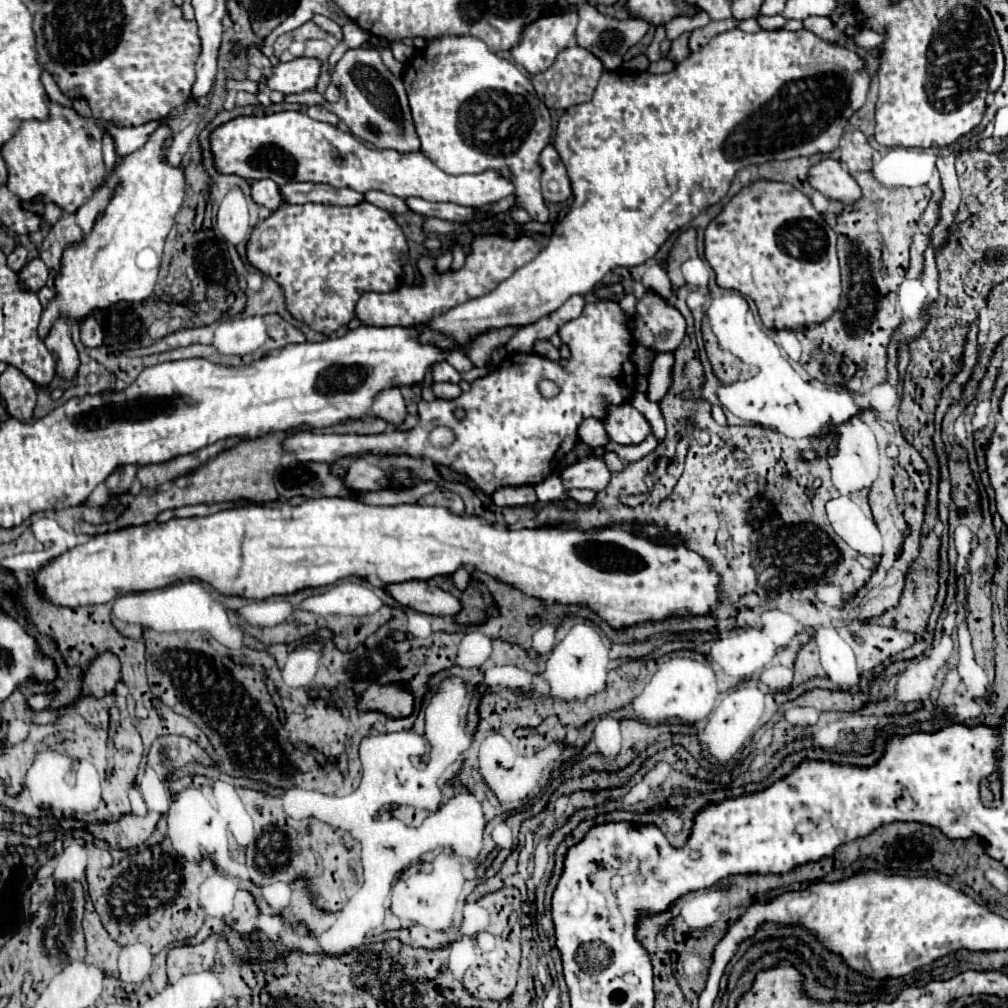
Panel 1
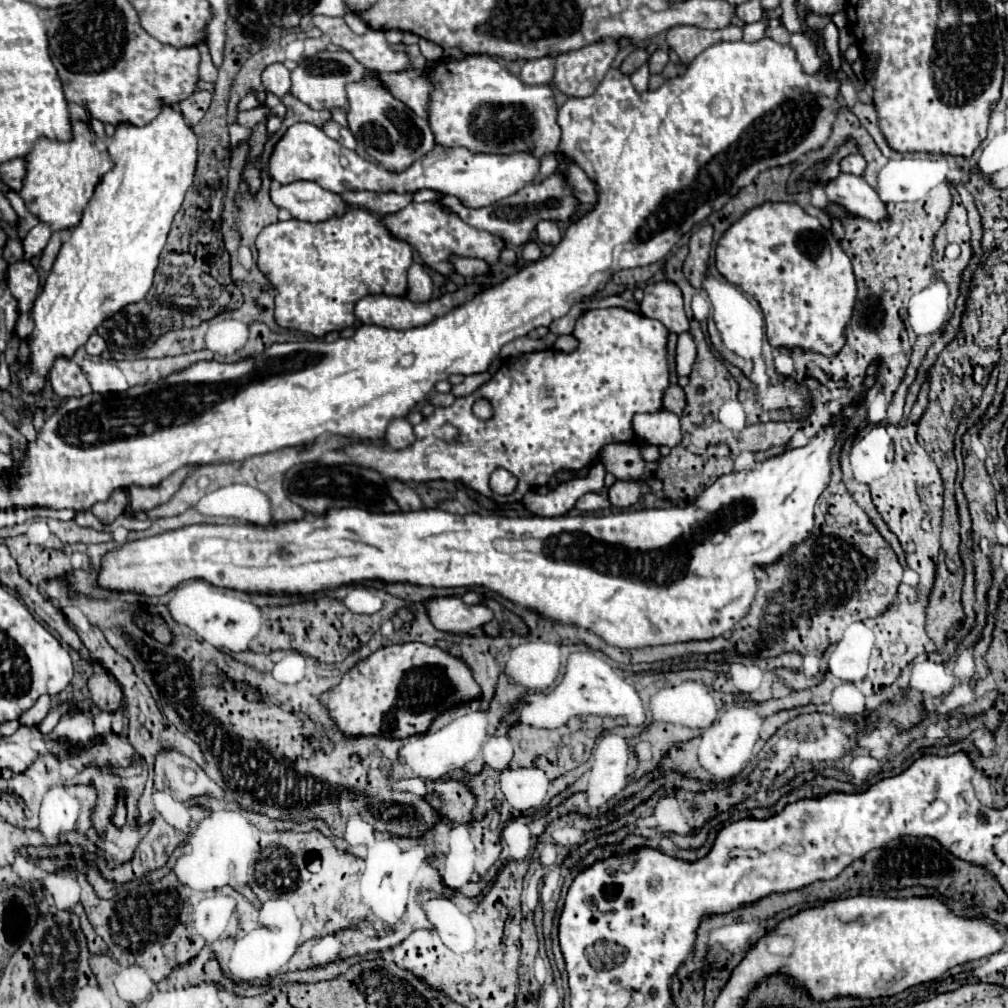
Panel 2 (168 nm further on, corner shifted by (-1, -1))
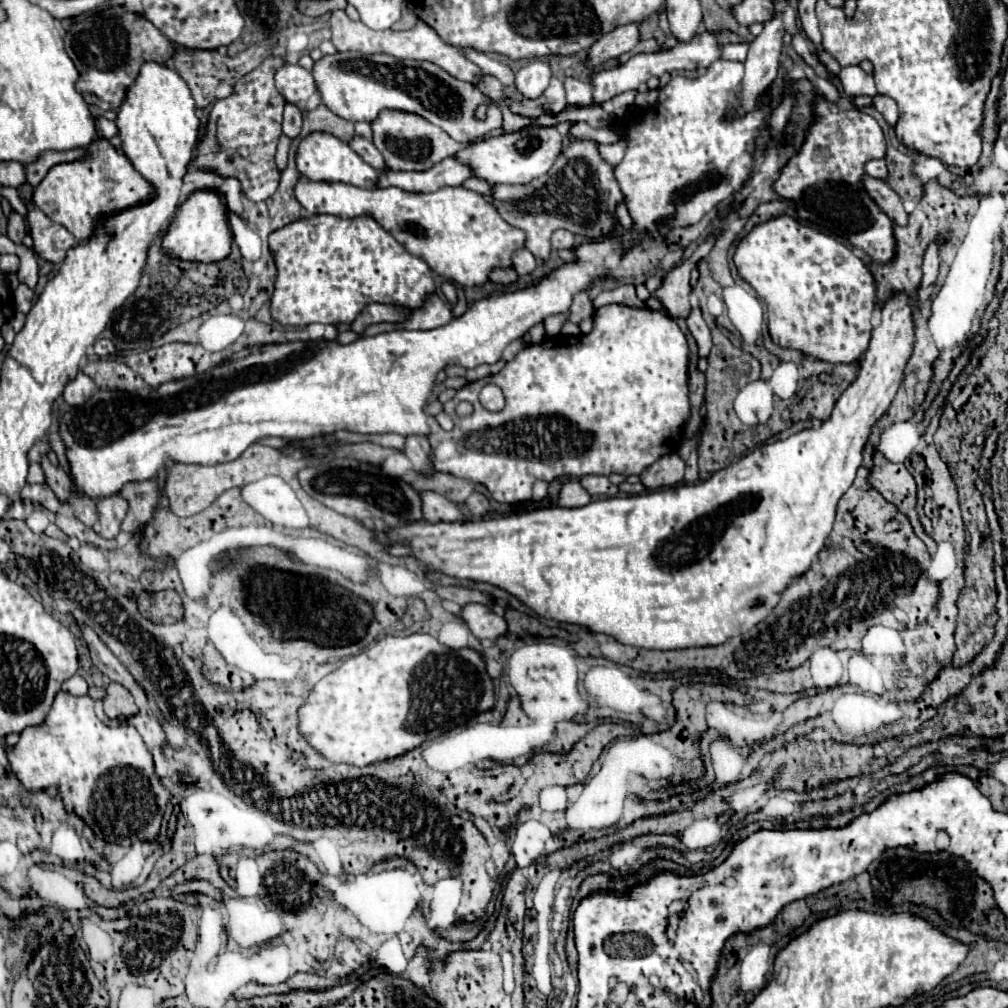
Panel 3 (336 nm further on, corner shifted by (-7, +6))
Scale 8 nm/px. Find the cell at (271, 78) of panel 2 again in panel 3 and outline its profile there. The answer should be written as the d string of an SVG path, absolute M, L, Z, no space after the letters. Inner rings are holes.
M284 65L276 73L276 87L284 95L284 99L300 109L306 107L308 99L314 95L316 85L312 75L300 65Z

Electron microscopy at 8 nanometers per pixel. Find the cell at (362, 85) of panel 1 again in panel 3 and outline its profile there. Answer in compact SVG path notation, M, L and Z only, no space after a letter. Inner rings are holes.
M390 109L380 113L380 117L372 123L372 131L374 131L372 141L378 147L378 151L384 155L384 161L386 161L388 169L392 169L392 171L430 169L432 165L440 163L444 157L450 157L456 151L460 151L460 149L473 143L454 141L446 131L432 125L430 121L426 121L420 115L412 115L412 113L404 113L404 111L390 111Z

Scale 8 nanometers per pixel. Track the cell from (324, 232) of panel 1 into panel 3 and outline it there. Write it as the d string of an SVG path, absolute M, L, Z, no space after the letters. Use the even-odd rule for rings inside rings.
M314 215L310 219L294 221L270 235L270 249L274 251L278 279L270 299L272 319L280 325L306 327L310 323L352 323L358 313L372 303L396 305L402 309L420 309L426 299L436 295L436 285L430 267L410 255L388 231L384 231L372 217L342 219L334 215Z

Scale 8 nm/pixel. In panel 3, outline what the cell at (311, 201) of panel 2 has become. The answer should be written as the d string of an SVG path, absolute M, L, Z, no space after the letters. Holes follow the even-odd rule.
M300 179L296 185L296 199L312 215L326 213L338 217L362 217L362 215L374 217L384 229L388 229L388 233L392 233L392 237L396 237L396 241L400 241L404 249L408 249L408 253L426 261L426 265L434 273L464 287L484 285L494 269L508 269L512 265L510 261L512 253L516 249L522 249L526 241L522 229L516 229L510 223L506 223L498 213L498 209L484 195L470 191L466 187L444 187L434 193L408 193L400 187L358 189L346 183L316 183Z

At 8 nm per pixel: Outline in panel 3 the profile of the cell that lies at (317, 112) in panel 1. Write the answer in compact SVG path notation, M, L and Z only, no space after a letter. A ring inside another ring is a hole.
M356 135L356 137L350 141L350 147L352 147L364 161L368 161L368 165L372 165L378 173L382 173L382 171L386 169L384 157L380 155L380 151L374 147L372 141L368 141L368 139Z

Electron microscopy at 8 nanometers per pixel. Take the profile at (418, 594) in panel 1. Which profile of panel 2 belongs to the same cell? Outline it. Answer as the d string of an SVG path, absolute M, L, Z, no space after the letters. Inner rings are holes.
M436 596L424 600L430 622L444 632L468 634L472 628L492 620L492 610L486 604L464 604L458 596Z

